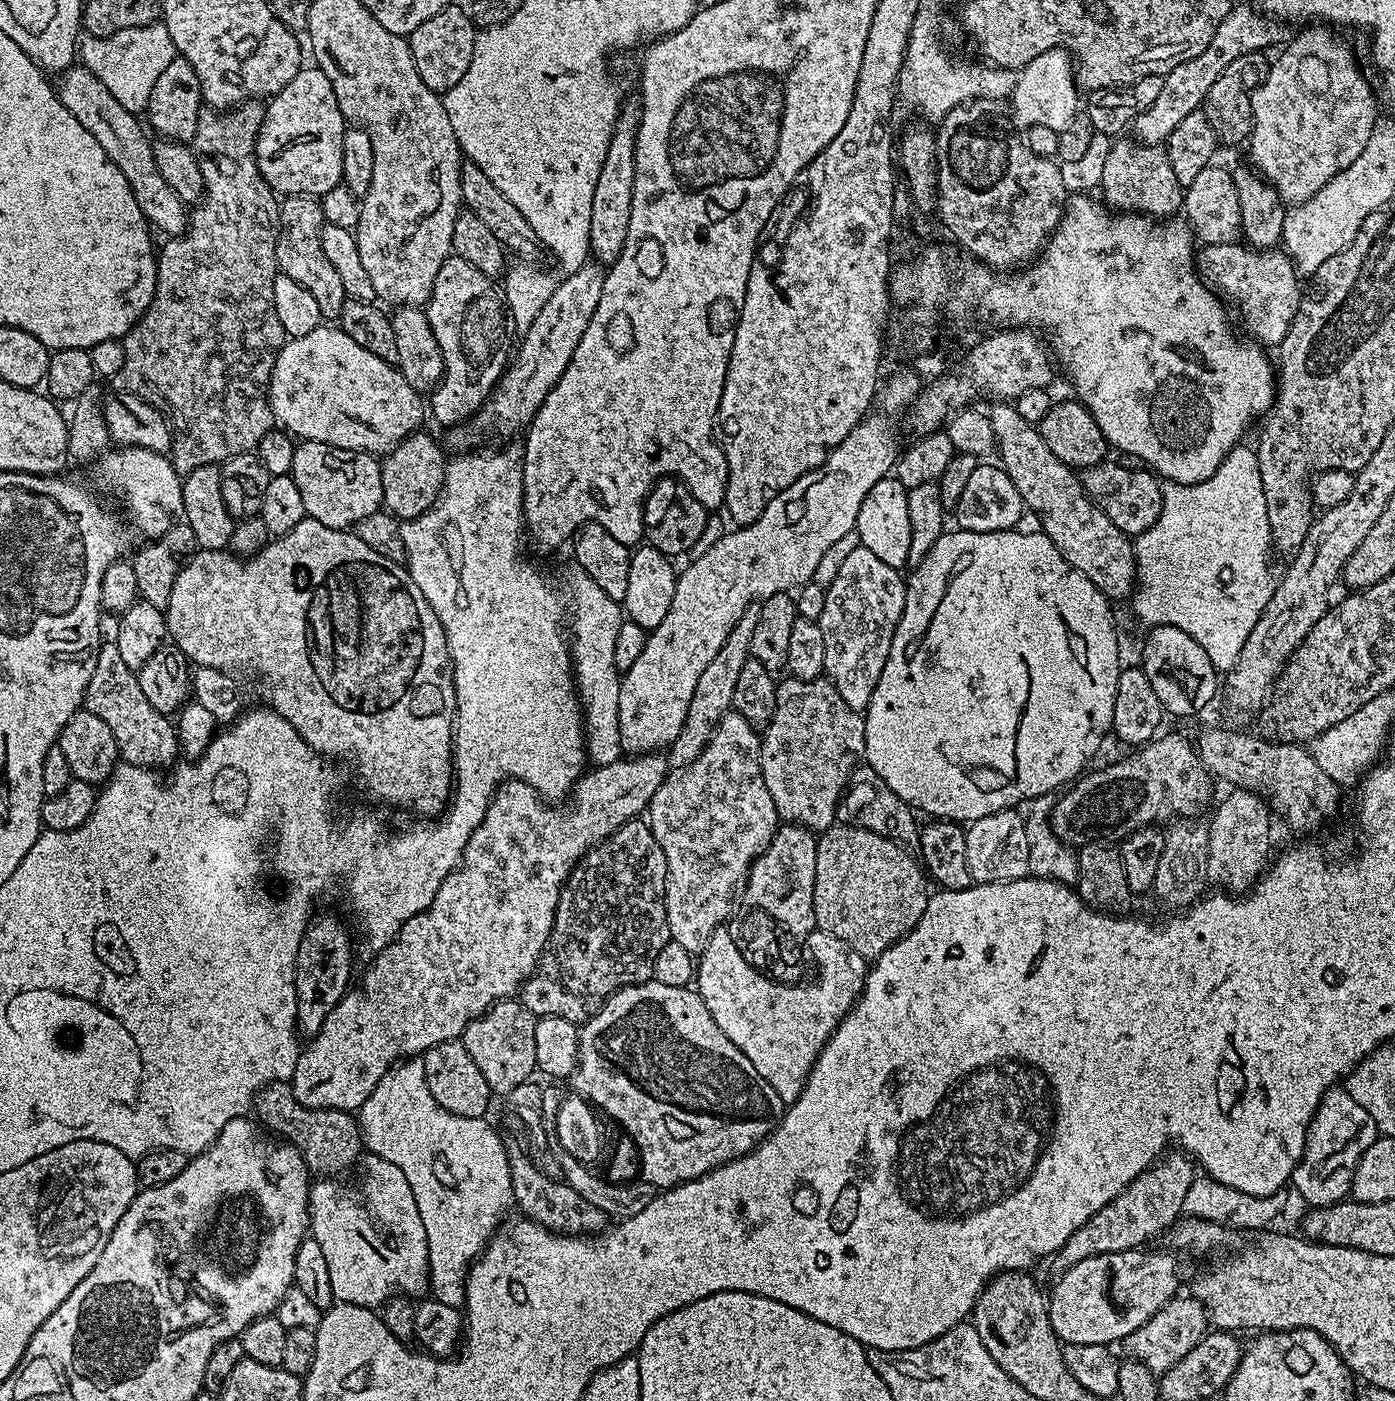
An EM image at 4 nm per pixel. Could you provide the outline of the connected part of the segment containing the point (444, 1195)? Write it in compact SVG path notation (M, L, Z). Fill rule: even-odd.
M412 1058L397 1064L378 1086L374 1086L374 1094L370 1094L358 1109L358 1123L363 1147L371 1155L394 1162L394 1166L406 1174L410 1190L414 1190L414 1202L418 1202L418 1215L426 1230L431 1299L459 1309L466 1300L466 1281L472 1261L487 1248L488 1241L501 1227L508 1207L511 1209L514 1204L506 1144L500 1141L487 1119L471 1120L442 1110L442 1106L434 1102L430 1086L426 1086L423 1067Z

